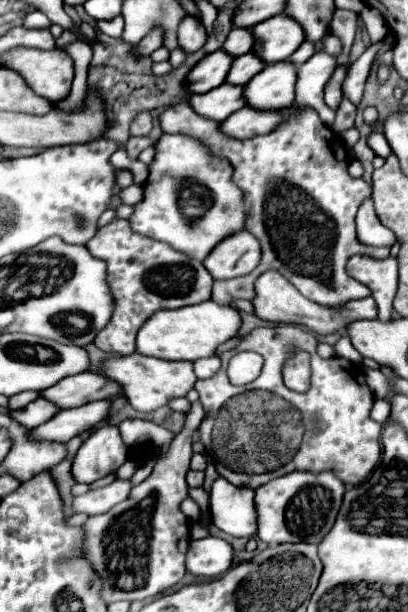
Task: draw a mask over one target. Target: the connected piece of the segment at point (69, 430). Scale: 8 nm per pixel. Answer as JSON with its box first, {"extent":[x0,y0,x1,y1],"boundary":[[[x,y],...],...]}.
{"extent":[28,400,110,442],"boundary":[[[98,400],[80,408],[60,410],[46,424],[40,424],[28,432],[32,442],[68,442],[70,438],[90,430],[94,424],[104,420],[110,410],[110,400]]]}

